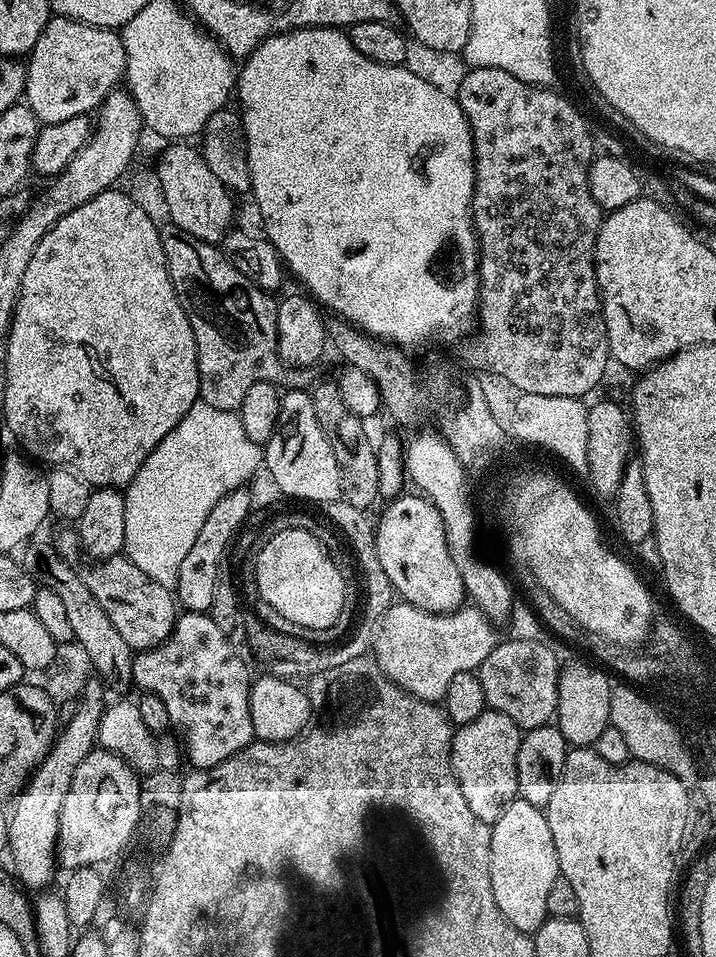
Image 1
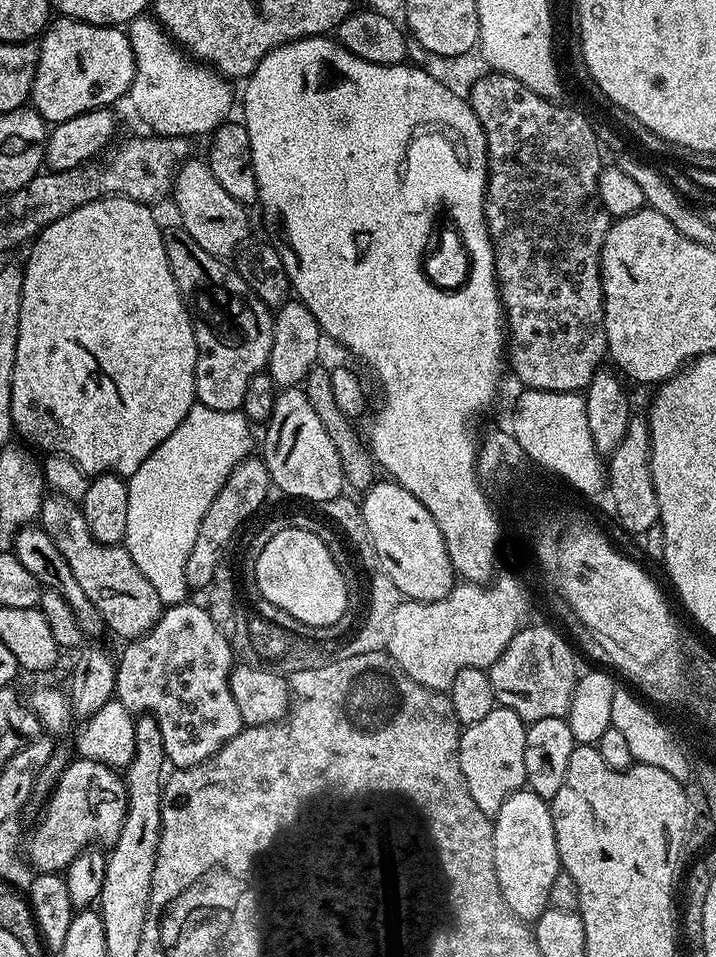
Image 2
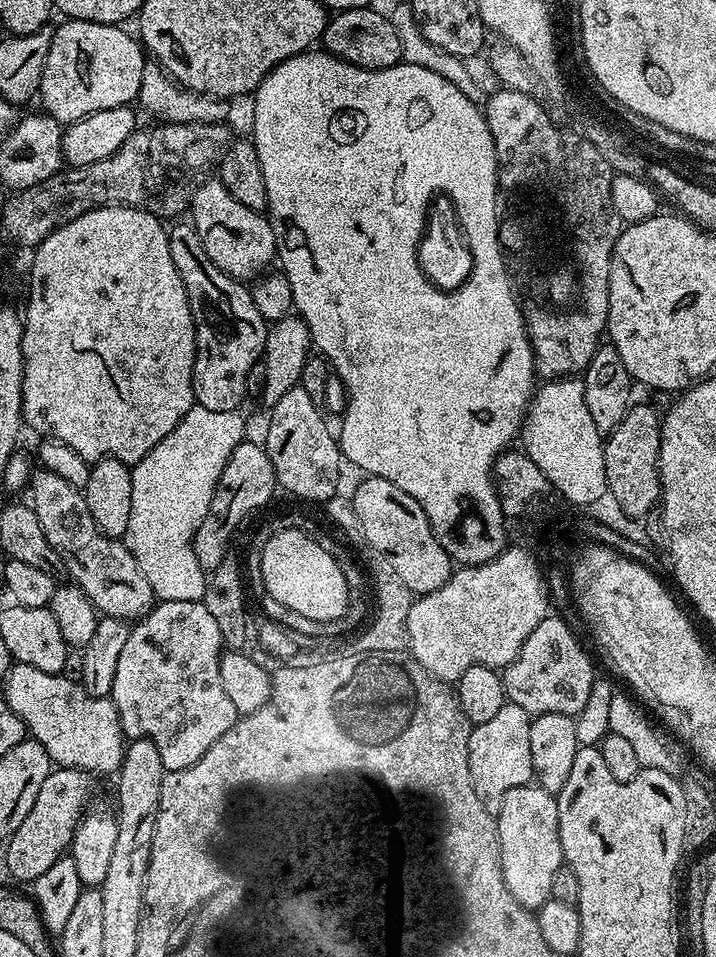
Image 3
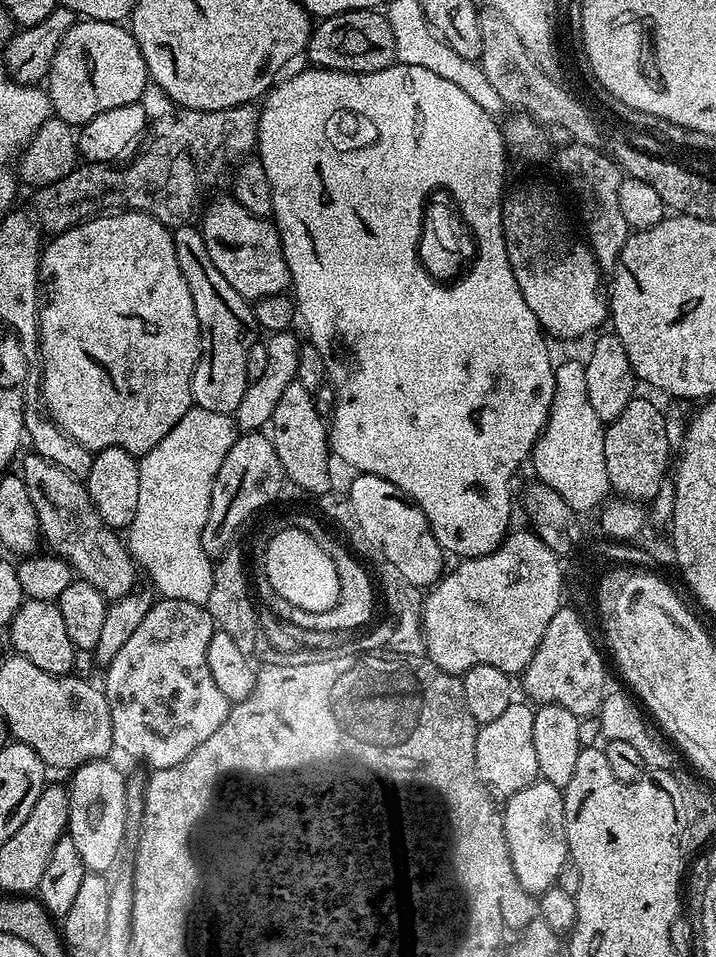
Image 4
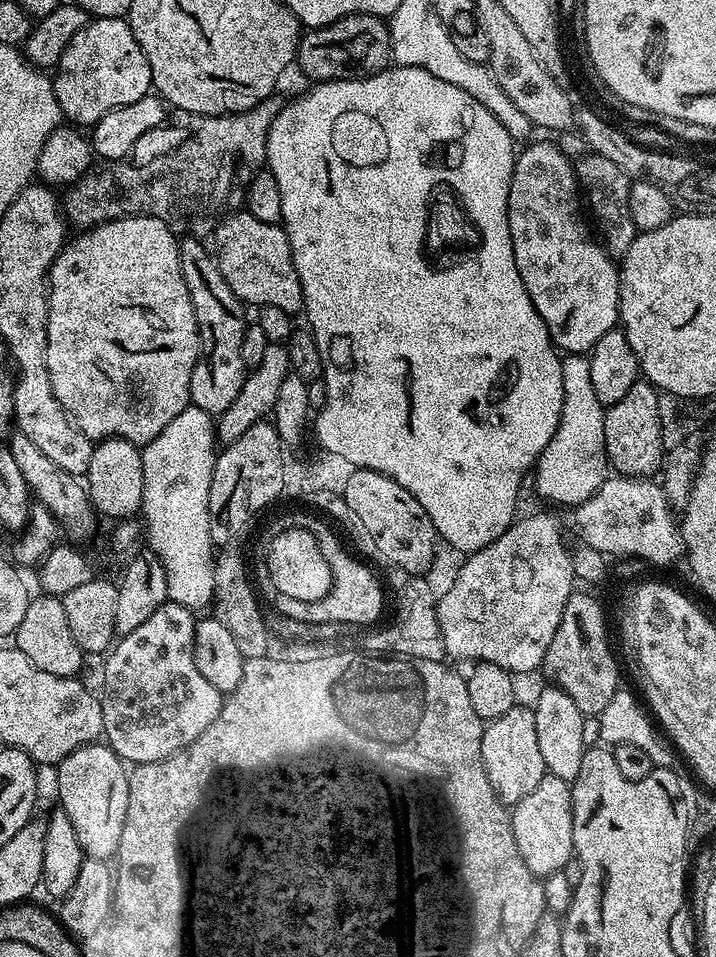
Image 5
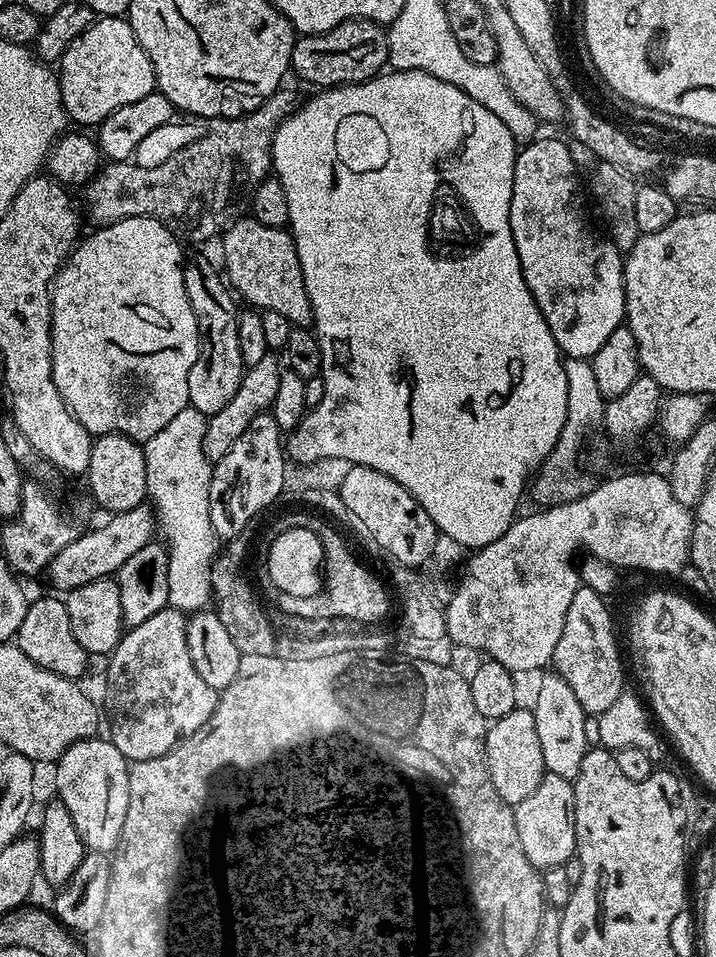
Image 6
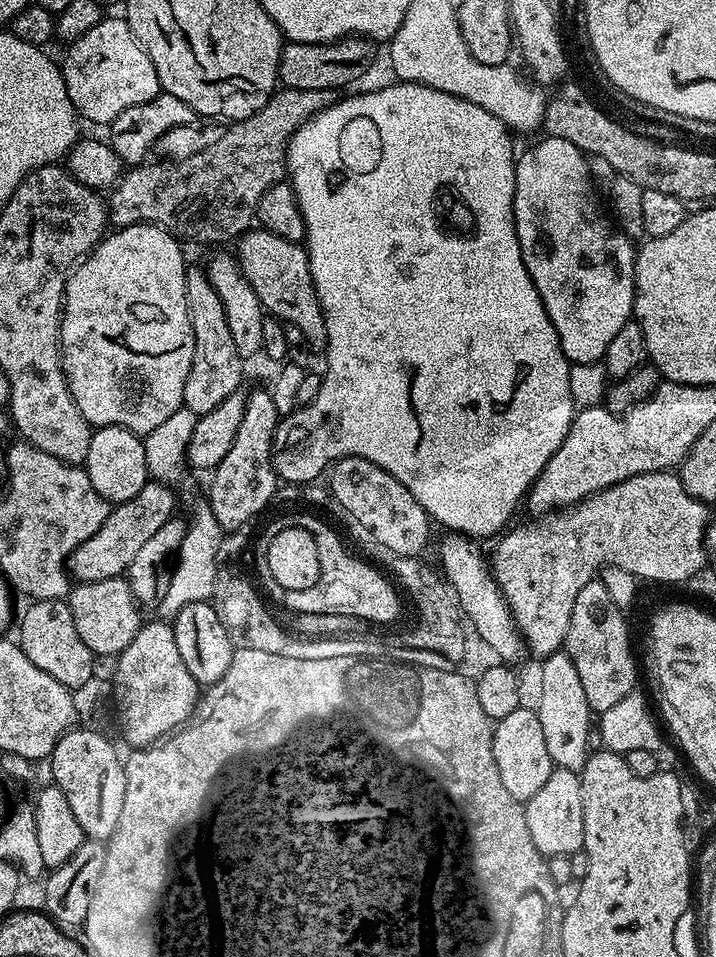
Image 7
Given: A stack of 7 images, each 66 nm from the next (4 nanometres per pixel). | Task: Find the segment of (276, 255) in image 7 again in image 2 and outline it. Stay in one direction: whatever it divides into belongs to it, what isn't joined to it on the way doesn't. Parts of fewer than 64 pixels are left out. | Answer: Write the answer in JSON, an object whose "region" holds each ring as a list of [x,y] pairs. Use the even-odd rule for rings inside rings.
{"region":[[[189,158],[180,165],[170,196],[171,199],[176,199],[179,223],[188,231],[190,238],[194,238],[194,242],[198,242],[202,250],[206,250],[206,254],[221,258],[231,257],[249,239],[245,205],[230,198],[230,194],[222,190],[218,178],[210,174],[210,166],[203,159]]]}

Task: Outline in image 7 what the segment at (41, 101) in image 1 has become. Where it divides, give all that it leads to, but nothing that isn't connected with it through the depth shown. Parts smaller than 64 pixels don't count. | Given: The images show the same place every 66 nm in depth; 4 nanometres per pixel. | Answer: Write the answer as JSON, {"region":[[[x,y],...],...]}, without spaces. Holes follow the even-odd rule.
{"region":[[[123,18],[100,20],[94,30],[86,30],[82,38],[71,41],[67,48],[68,53],[62,59],[66,94],[70,94],[70,102],[85,121],[111,125],[122,110],[150,102],[162,90],[154,62],[150,62],[146,50],[136,41],[128,21]]]}

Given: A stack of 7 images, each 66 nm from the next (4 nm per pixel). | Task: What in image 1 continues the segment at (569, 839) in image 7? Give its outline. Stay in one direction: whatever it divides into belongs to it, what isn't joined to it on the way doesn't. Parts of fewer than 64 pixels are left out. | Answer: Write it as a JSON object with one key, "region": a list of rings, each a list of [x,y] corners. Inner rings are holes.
{"region":[[[516,799],[502,810],[502,818],[491,824],[492,837],[490,838],[490,882],[494,890],[494,902],[498,902],[498,910],[519,932],[534,934],[549,919],[546,910],[546,898],[560,877],[558,866],[558,850],[554,850],[554,834],[550,834],[550,822],[545,809],[532,805],[522,799]]]}

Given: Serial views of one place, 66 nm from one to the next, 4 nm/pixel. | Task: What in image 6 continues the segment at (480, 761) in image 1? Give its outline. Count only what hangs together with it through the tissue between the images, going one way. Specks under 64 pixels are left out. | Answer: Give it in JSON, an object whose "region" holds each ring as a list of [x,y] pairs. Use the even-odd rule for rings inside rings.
{"region":[[[517,706],[510,714],[487,725],[484,734],[484,767],[502,802],[515,806],[530,798],[534,790],[538,790],[538,786],[544,781],[546,769],[531,707]]]}

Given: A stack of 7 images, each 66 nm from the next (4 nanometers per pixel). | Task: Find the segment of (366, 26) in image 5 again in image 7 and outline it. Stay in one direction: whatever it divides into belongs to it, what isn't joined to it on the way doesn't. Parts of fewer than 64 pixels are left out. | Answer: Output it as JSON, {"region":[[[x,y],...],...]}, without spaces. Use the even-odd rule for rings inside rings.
{"region":[[[344,37],[331,44],[285,43],[280,52],[277,77],[283,87],[302,90],[322,90],[336,92],[356,81],[370,64],[371,43],[363,37]]]}

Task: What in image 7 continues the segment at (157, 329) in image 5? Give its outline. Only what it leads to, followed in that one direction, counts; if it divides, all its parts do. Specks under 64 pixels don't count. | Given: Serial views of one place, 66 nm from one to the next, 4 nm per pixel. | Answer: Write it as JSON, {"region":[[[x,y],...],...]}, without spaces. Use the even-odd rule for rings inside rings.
{"region":[[[131,224],[125,228],[109,231],[104,239],[83,257],[68,274],[64,287],[64,313],[60,315],[60,356],[64,359],[64,373],[68,379],[68,389],[74,398],[82,418],[92,425],[93,429],[106,426],[122,426],[143,438],[157,426],[162,426],[170,414],[184,407],[184,391],[186,378],[192,369],[196,347],[194,346],[194,330],[188,313],[186,302],[186,274],[188,268],[184,264],[184,252],[180,249],[181,241],[171,236],[165,228],[156,224]]]}

